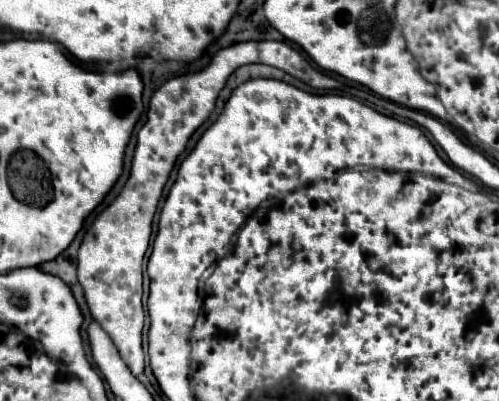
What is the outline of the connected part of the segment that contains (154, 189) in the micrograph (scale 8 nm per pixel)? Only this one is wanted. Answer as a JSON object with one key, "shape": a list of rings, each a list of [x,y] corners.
{"shape":[[[245,41],[231,45],[227,49],[221,49],[213,61],[199,73],[175,77],[167,81],[163,87],[159,87],[149,103],[147,109],[147,121],[137,133],[137,147],[133,155],[131,175],[121,189],[121,193],[115,197],[115,201],[105,207],[93,225],[87,229],[83,243],[79,247],[79,265],[77,265],[77,279],[85,291],[87,305],[91,309],[91,315],[95,321],[101,323],[101,327],[111,335],[113,343],[117,345],[123,361],[129,365],[133,375],[143,373],[143,323],[145,313],[141,307],[143,297],[143,257],[149,247],[151,237],[151,223],[153,215],[157,211],[163,187],[175,167],[177,157],[185,151],[189,137],[209,119],[209,115],[215,109],[215,101],[225,87],[229,75],[247,63],[265,63],[277,69],[287,71],[289,75],[301,79],[303,83],[315,87],[315,89],[340,89],[339,83],[319,71],[309,57],[291,47],[285,41]]]}

